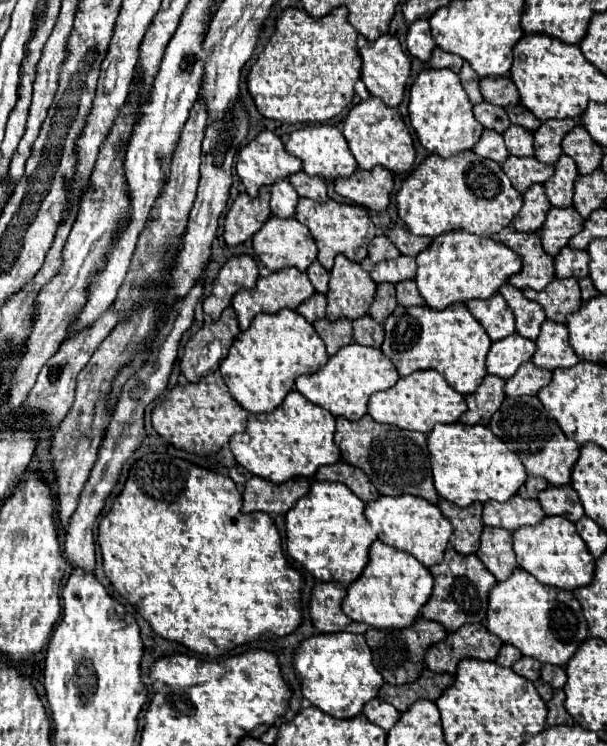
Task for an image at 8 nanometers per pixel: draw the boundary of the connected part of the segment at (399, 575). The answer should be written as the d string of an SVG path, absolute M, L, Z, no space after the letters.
M375 541L369 551L365 573L347 589L343 611L351 617L351 621L367 623L377 629L405 629L417 621L421 607L431 597L431 589L433 577L425 565L405 551L397 551L381 541Z

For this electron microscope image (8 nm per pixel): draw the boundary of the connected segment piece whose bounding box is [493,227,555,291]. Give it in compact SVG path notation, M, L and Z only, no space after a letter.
M507 227L501 233L497 233L493 239L507 245L511 251L523 257L521 273L509 279L513 287L517 289L531 287L535 291L541 291L555 279L553 257L549 257L543 251L541 239L537 233L519 233L513 227Z

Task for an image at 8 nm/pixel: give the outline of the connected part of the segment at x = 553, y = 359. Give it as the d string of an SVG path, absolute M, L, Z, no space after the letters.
M545 321L541 327L541 335L535 341L537 353L533 357L533 363L543 369L565 369L579 363L577 353L569 345L569 331L563 323Z

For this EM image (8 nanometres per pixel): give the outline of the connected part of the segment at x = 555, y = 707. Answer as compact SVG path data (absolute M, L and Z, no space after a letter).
M557 689L555 691L555 695L553 695L553 699L547 703L547 707L549 707L549 715L547 715L547 725L549 727L555 727L555 725L571 725L573 723L573 719L569 717L569 713L565 711L565 707L563 707L563 701L565 701L565 693L563 693L563 689Z

